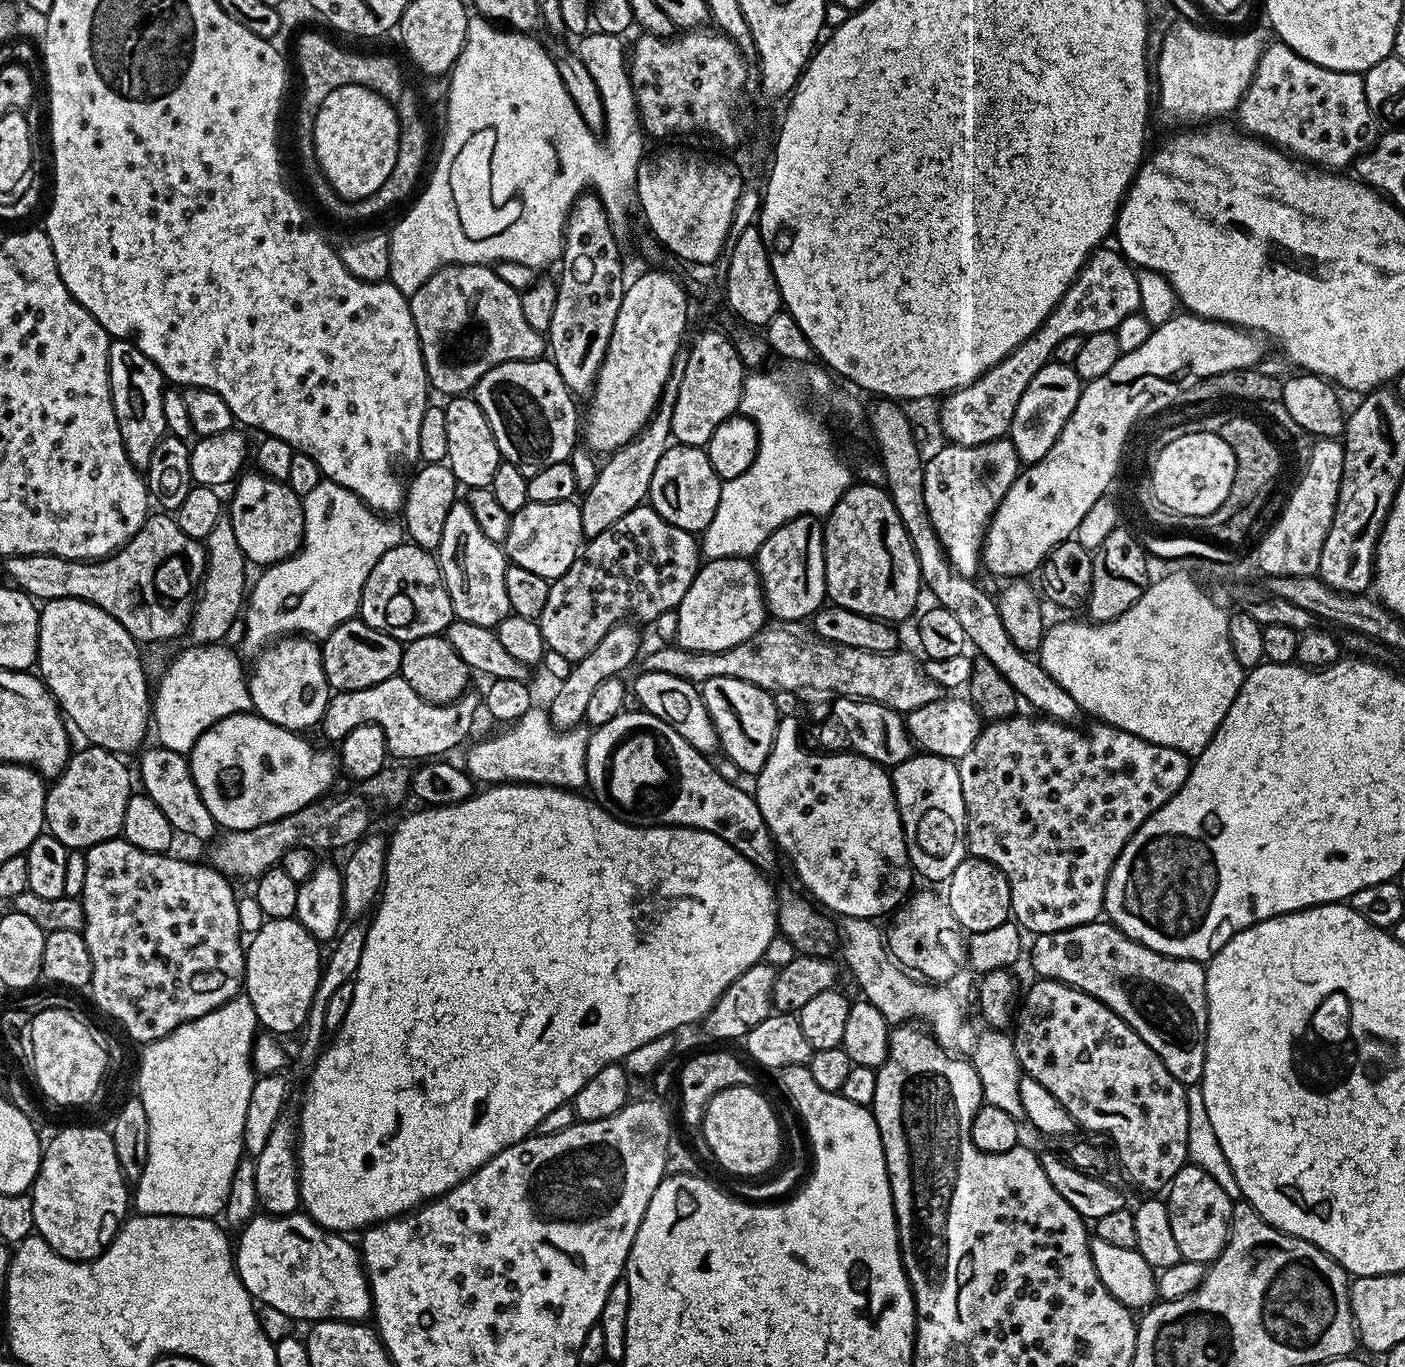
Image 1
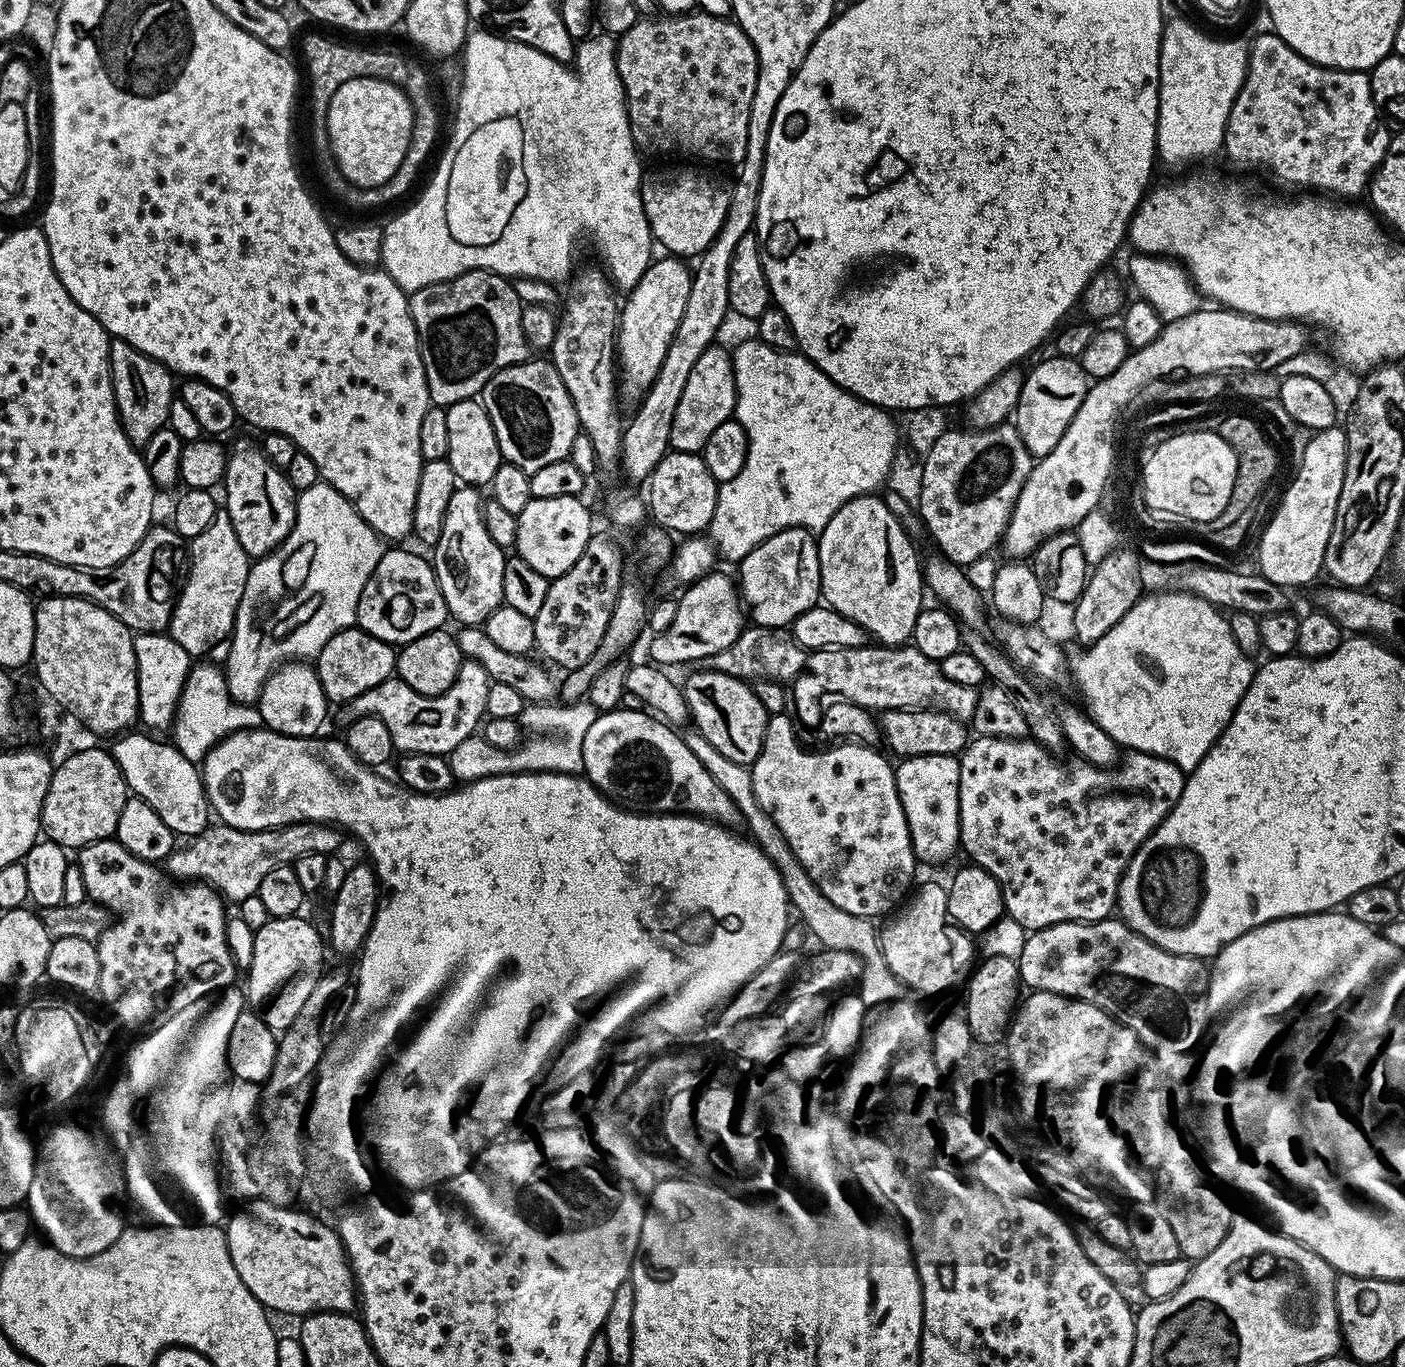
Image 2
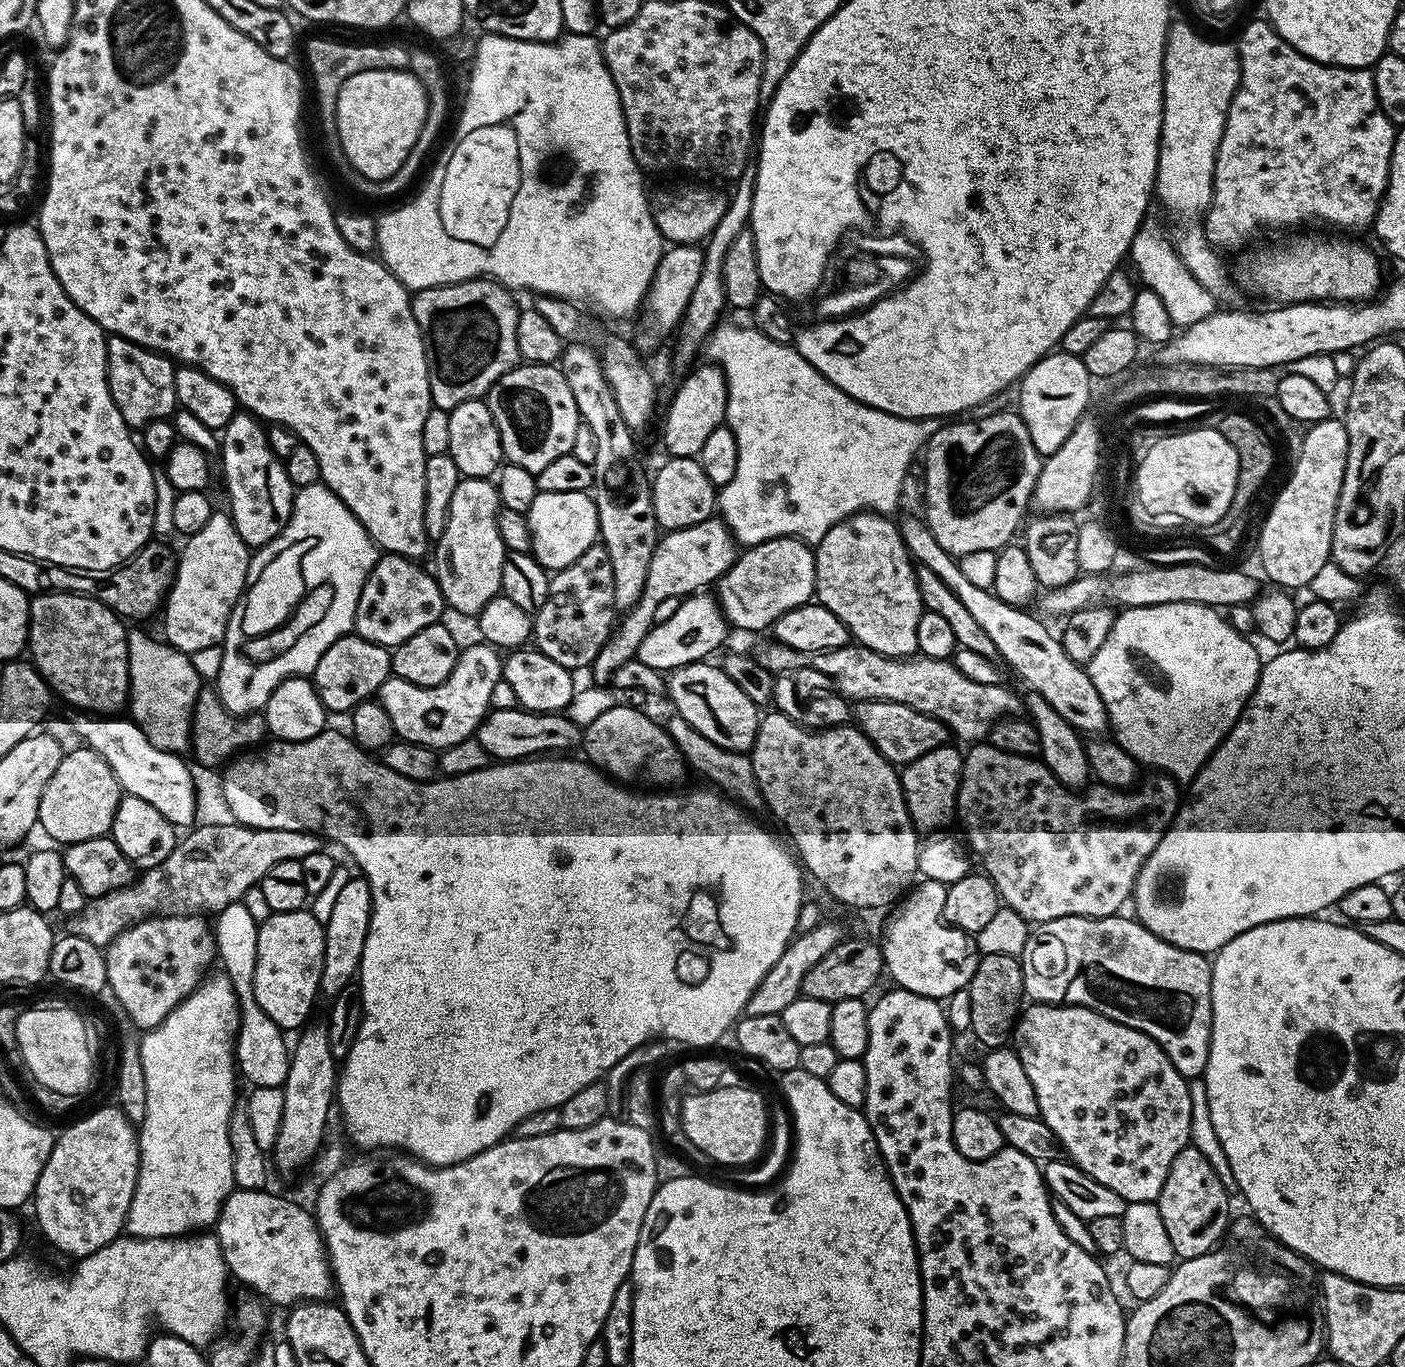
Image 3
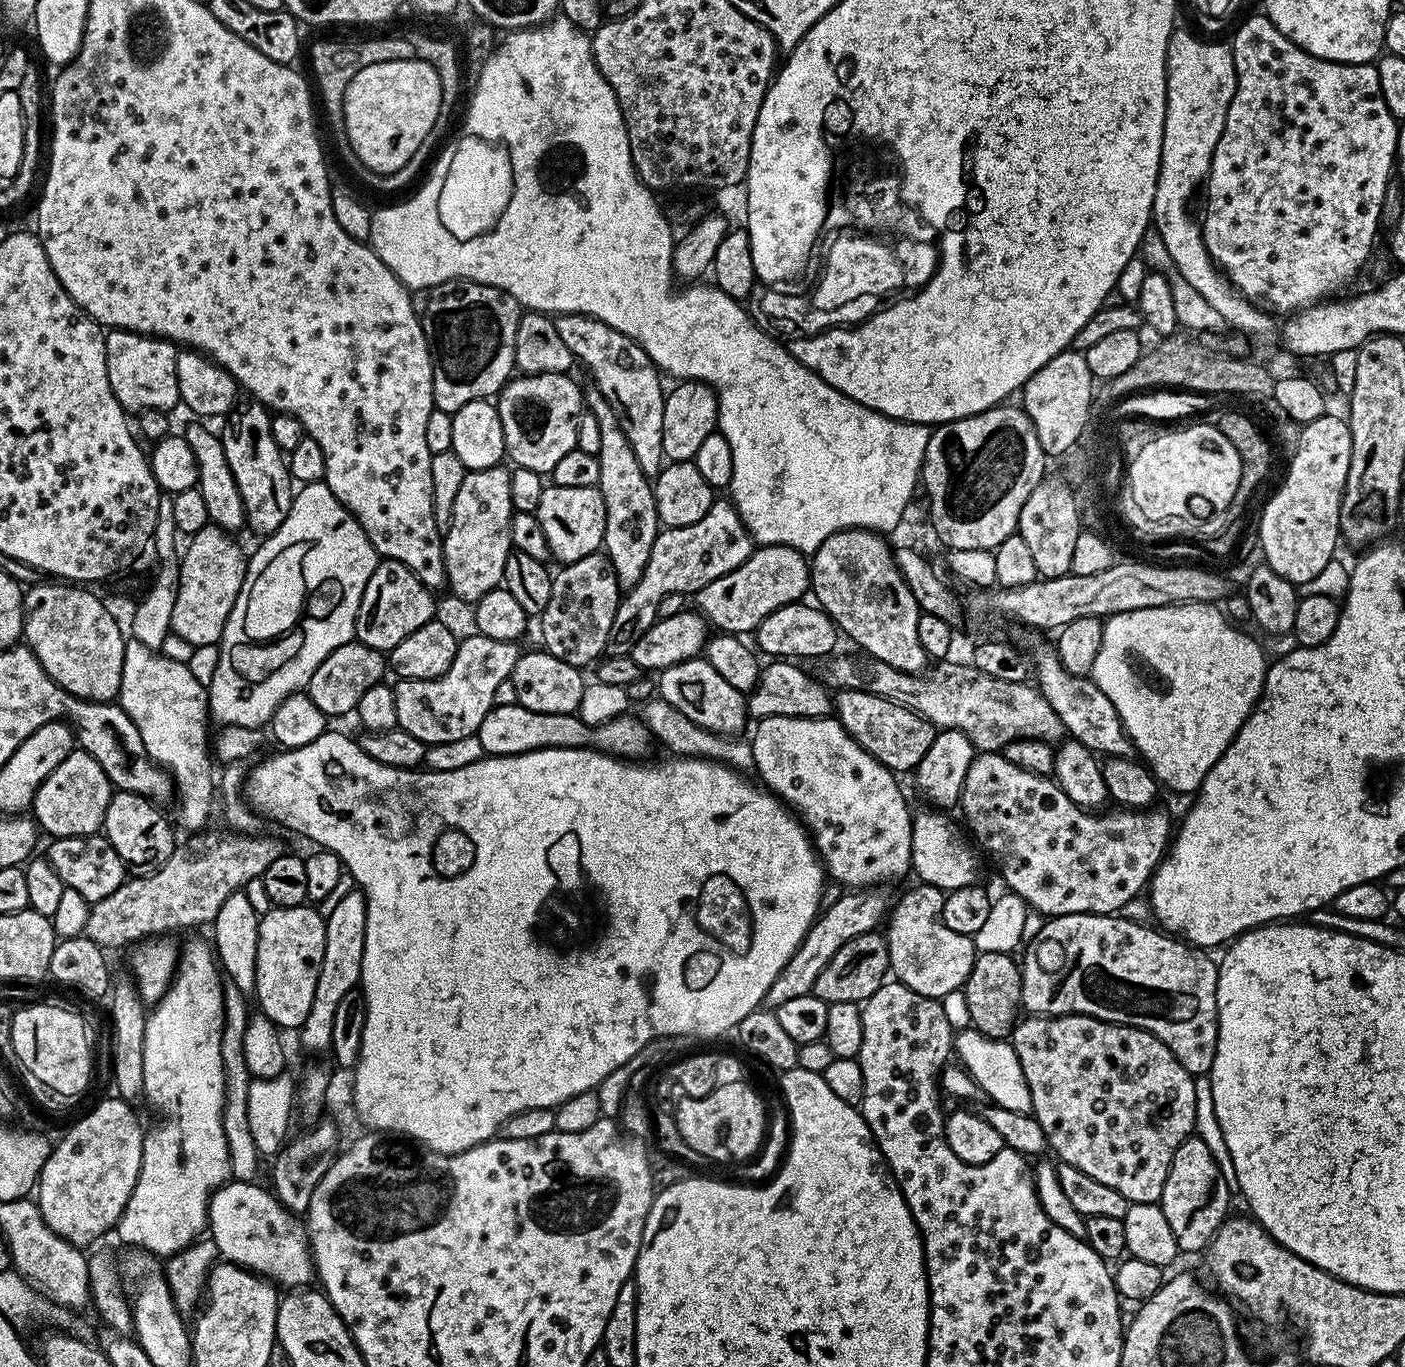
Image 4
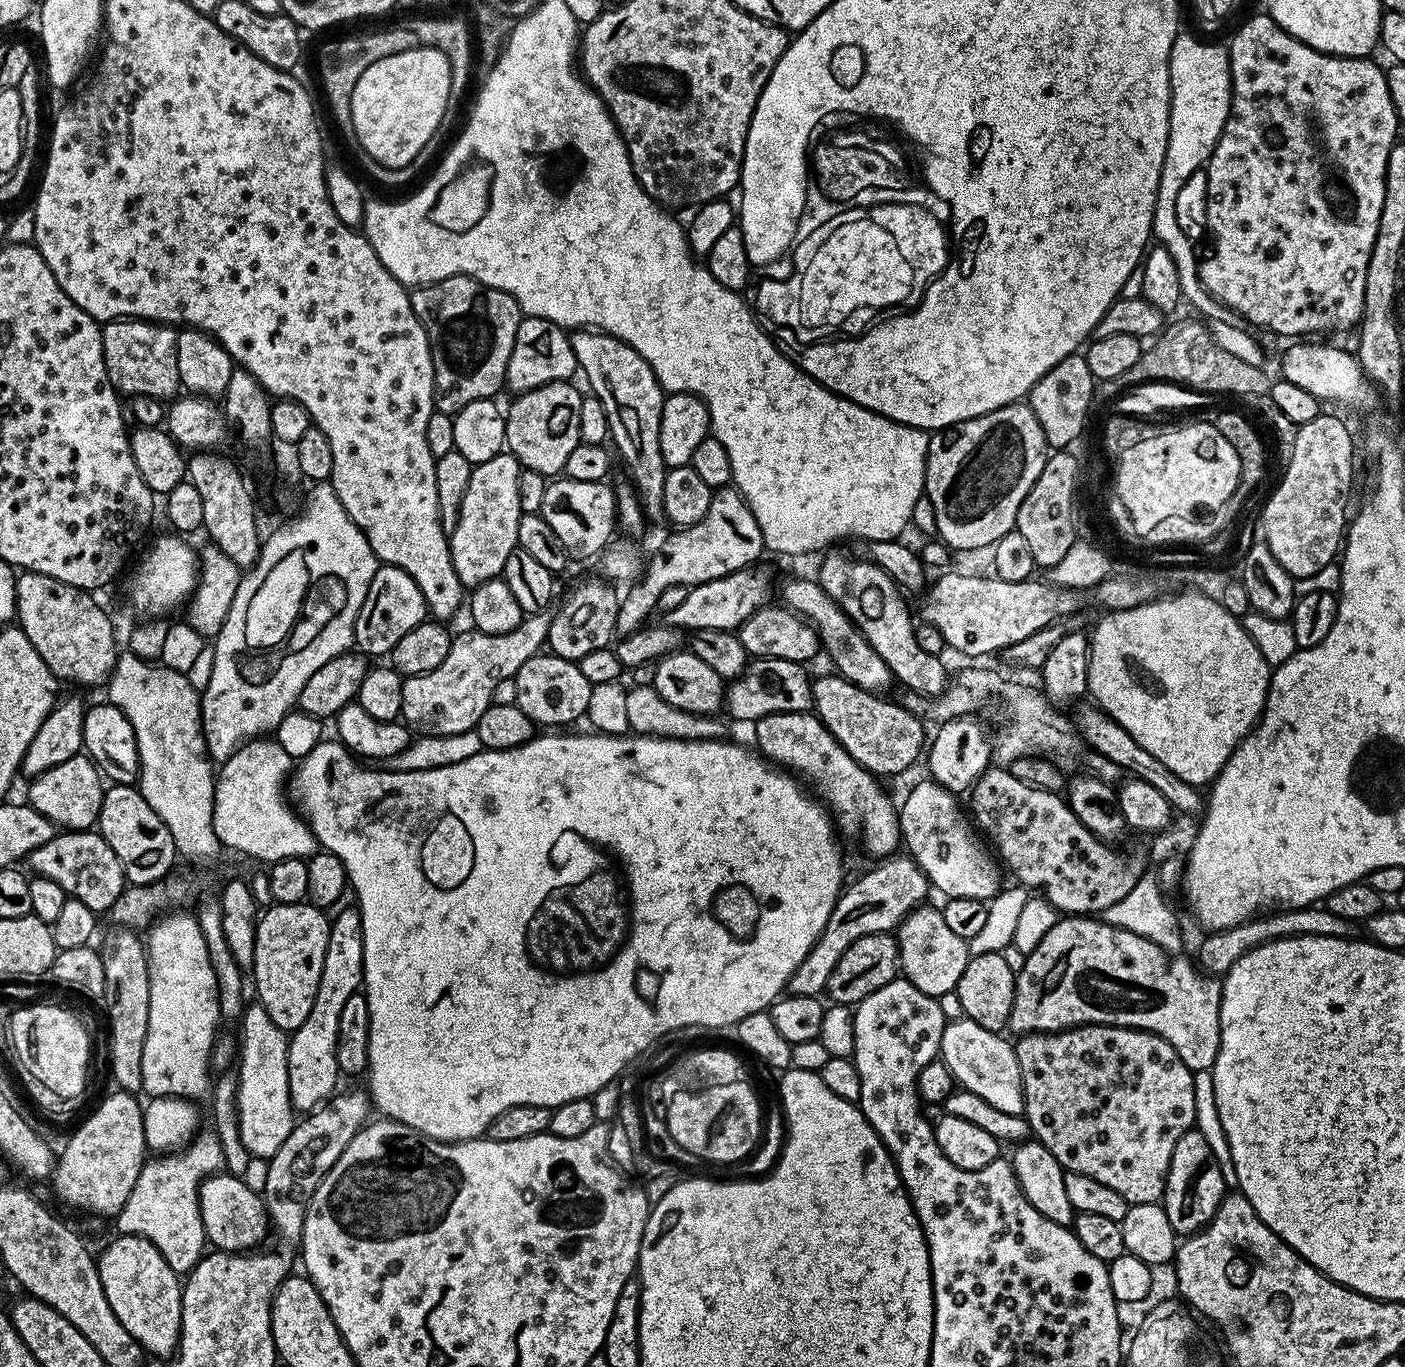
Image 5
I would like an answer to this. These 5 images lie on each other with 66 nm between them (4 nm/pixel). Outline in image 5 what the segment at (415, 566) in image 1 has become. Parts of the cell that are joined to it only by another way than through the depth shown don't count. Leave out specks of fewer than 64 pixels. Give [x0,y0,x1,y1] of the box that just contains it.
[355,564,428,657]

